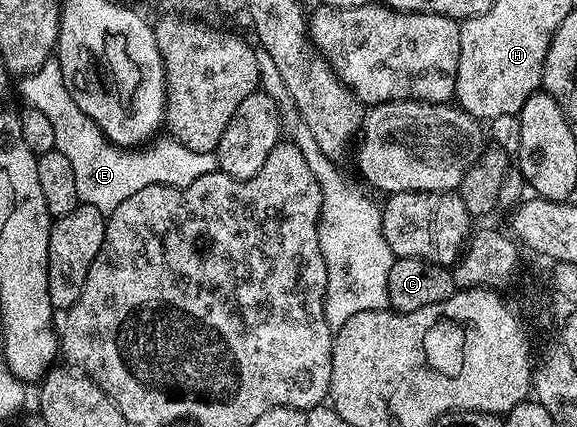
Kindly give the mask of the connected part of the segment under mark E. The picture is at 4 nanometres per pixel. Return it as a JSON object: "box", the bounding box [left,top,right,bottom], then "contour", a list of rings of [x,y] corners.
{"box":[18,57,218,213],"contour":[[[55,57],[47,59],[37,71],[23,76],[18,83],[18,95],[27,106],[40,110],[54,129],[56,150],[67,157],[74,168],[74,182],[78,185],[78,197],[81,203],[94,205],[94,209],[110,213],[122,205],[128,197],[134,197],[138,189],[146,189],[150,185],[166,185],[167,187],[185,187],[198,177],[206,177],[206,173],[218,170],[216,156],[213,153],[194,153],[194,149],[186,149],[186,145],[175,141],[160,143],[153,151],[131,151],[119,149],[108,142],[78,105],[74,105],[74,97],[70,97],[70,89],[66,89],[66,81],[62,77],[60,62]]]}

